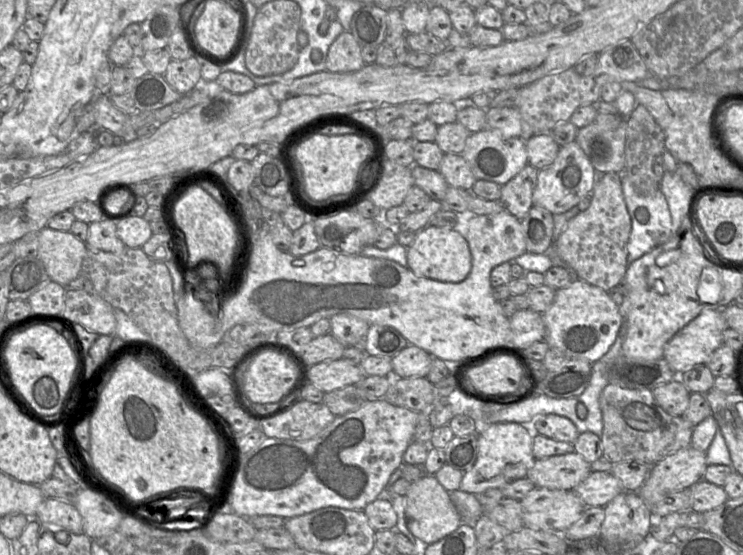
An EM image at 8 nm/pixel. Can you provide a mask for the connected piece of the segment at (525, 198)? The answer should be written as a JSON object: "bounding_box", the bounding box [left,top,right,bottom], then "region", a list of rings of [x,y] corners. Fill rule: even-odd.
{"bounding_box":[501,165,538,220],"region":[[[526,165],[511,180],[501,186],[501,198],[505,210],[521,220],[533,206],[532,193],[537,183],[538,171]]]}

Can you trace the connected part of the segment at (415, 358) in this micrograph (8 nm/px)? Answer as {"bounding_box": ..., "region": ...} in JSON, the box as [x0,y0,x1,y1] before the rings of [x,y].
{"bounding_box":[392,345,433,378],"region":[[[408,345],[392,358],[392,376],[394,378],[427,377],[433,358],[425,350]]]}

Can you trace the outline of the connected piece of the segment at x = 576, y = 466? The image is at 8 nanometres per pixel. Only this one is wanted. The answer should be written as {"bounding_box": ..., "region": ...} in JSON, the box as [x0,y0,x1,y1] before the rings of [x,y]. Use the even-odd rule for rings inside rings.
{"bounding_box":[526,451,591,490],"region":[[[575,451],[536,459],[526,477],[535,487],[575,490],[591,473],[589,462]]]}

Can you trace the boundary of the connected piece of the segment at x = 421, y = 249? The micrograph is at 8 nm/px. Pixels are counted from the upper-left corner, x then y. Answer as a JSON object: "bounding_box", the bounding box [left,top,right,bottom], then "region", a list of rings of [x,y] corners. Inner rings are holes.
{"bounding_box":[407,225,472,283],"region":[[[427,225],[417,232],[413,243],[407,247],[407,266],[414,274],[420,277],[452,283],[465,280],[471,271],[472,257],[468,242],[463,235],[463,225],[461,225],[461,230]]]}

